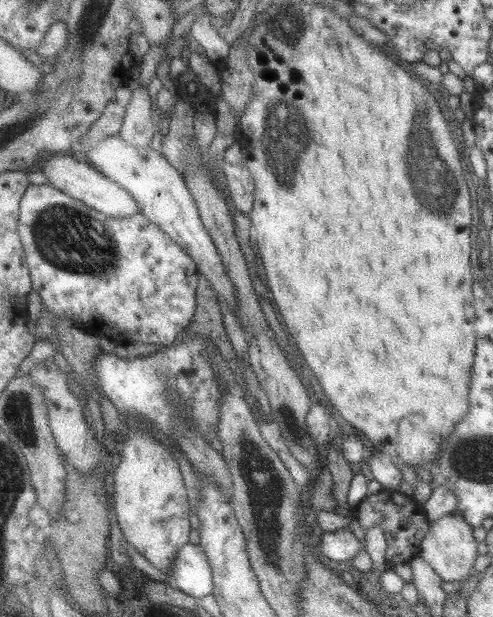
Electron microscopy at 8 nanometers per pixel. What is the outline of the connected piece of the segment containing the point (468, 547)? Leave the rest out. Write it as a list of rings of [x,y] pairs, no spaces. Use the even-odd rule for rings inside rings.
[[[456,513],[429,521],[428,524],[417,556],[425,560],[443,582],[463,582],[468,574],[473,572],[473,561],[477,556],[475,551],[477,542],[471,535],[473,527],[465,523],[465,520]]]

